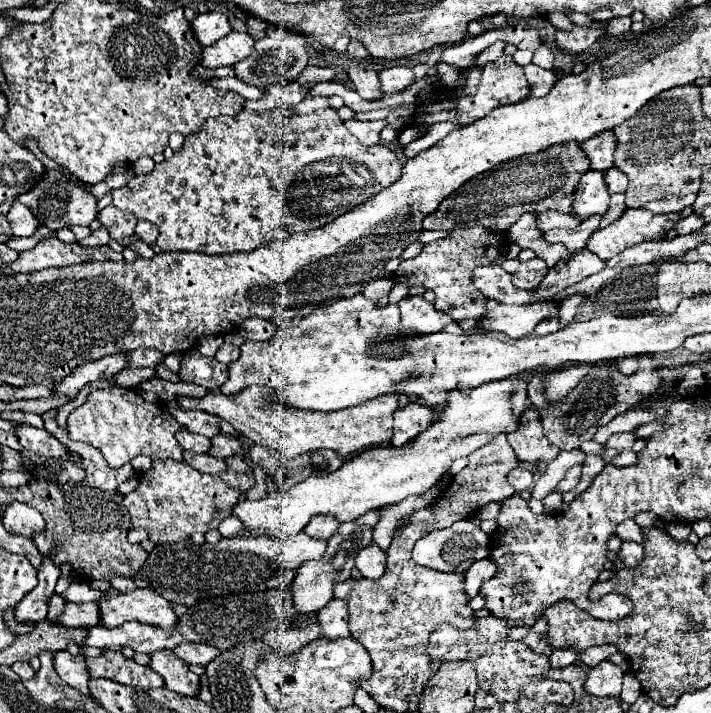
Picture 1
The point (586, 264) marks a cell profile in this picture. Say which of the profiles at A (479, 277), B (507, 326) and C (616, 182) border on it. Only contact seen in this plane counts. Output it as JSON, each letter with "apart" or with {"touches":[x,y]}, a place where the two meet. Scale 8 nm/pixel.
{"A":{"touches":[533,296]},"B":{"touches":[542,302]},"C":"apart"}

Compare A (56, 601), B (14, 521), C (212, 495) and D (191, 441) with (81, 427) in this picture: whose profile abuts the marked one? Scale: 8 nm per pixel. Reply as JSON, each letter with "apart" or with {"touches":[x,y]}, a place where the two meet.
{"A":"apart","B":"apart","C":{"touches":[168,458]},"D":{"touches":[178,441]}}

